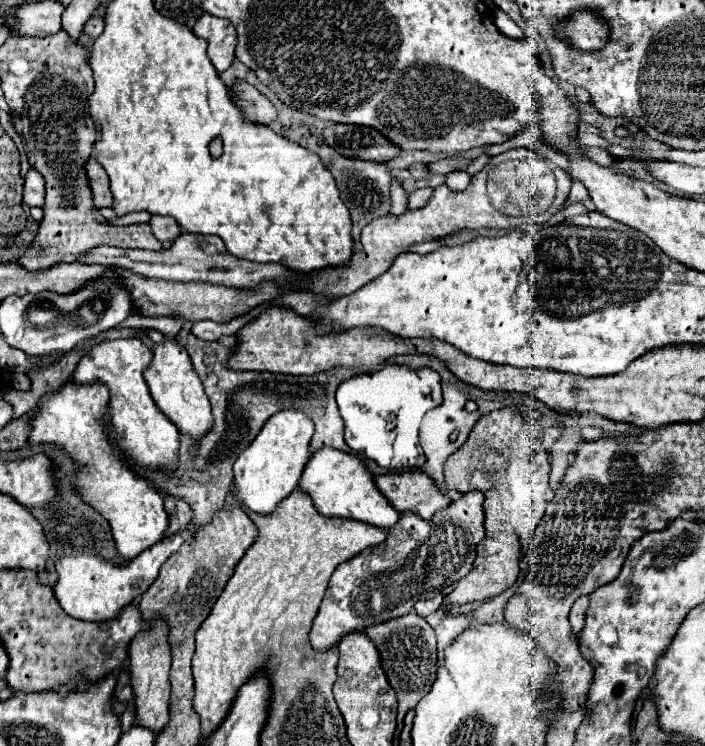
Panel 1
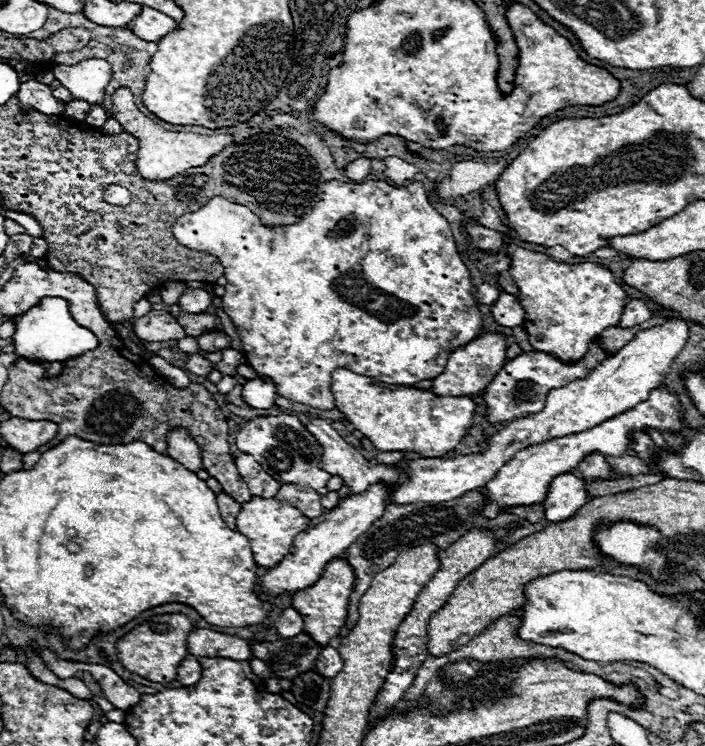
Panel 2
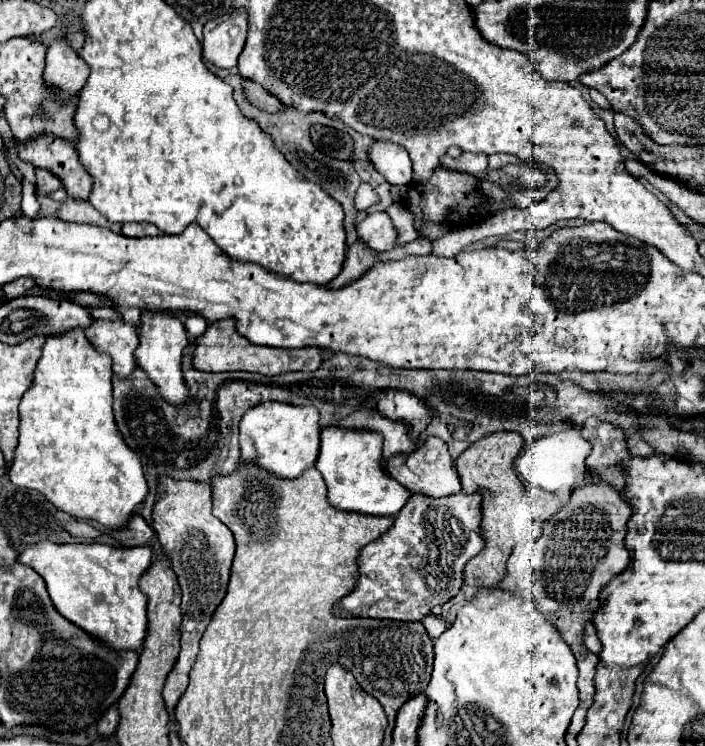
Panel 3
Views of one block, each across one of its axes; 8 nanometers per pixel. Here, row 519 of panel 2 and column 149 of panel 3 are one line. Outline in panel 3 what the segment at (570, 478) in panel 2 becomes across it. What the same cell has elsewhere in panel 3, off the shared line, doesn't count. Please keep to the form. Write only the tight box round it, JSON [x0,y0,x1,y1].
[20,542,152,650]

